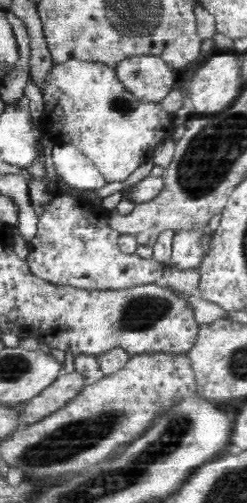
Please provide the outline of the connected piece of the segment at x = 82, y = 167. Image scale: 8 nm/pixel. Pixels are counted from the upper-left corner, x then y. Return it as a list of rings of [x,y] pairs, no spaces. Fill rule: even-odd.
[[[58,145],[52,152],[54,169],[67,185],[80,190],[102,190],[108,186],[95,164],[73,145]]]

